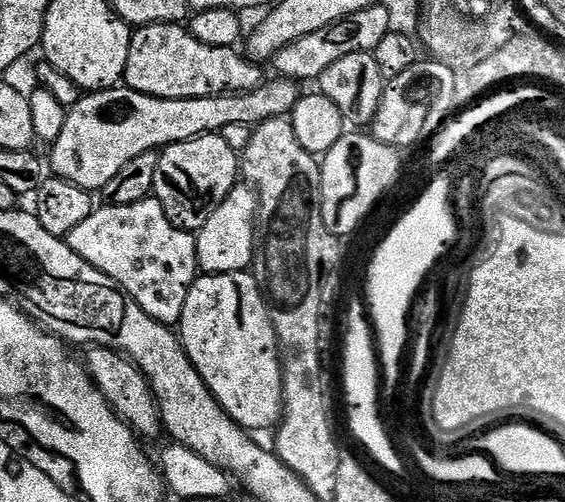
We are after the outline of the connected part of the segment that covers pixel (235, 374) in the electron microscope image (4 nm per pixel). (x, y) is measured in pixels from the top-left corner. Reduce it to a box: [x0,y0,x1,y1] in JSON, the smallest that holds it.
[176,273,284,429]

